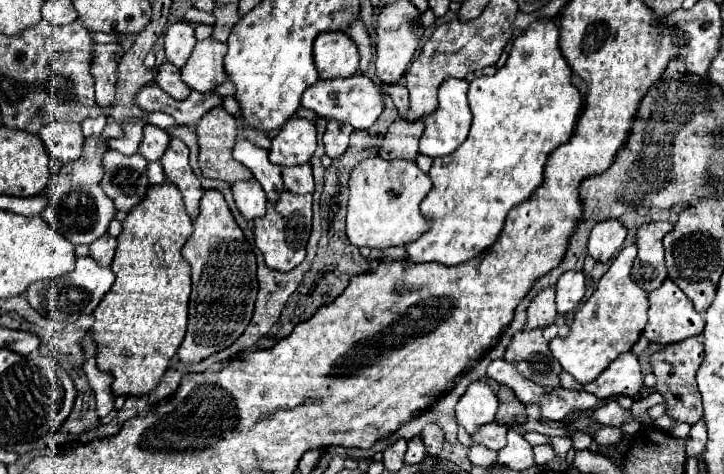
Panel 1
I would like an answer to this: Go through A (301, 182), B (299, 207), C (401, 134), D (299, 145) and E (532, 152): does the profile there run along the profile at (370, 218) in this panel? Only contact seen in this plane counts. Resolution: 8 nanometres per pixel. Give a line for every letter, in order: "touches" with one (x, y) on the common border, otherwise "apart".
A: apart
B: apart
C: touches (393, 158)
D: apart
E: touches (421, 211)

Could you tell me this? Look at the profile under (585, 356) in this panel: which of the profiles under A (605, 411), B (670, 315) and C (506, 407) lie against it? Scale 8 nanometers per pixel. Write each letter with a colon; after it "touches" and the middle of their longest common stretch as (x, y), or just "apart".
A: apart
B: touches (647, 313)
C: apart

